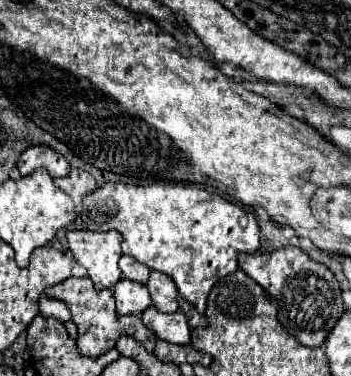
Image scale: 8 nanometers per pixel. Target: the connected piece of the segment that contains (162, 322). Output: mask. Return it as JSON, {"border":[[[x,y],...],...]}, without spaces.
{"border":[[[149,306],[147,310],[141,312],[141,320],[145,322],[145,326],[149,330],[153,330],[157,334],[157,338],[171,342],[171,344],[189,344],[189,326],[185,320],[185,314],[181,310],[173,312],[173,314],[163,314],[159,310],[155,310],[155,306]]]}

